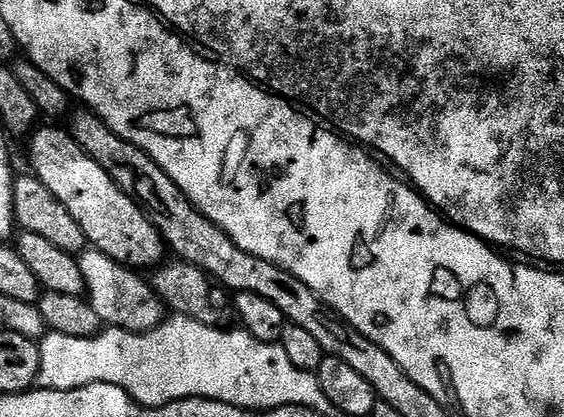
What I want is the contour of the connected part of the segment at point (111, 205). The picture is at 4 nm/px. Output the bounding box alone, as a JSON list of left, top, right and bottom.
[29,128,164,271]

